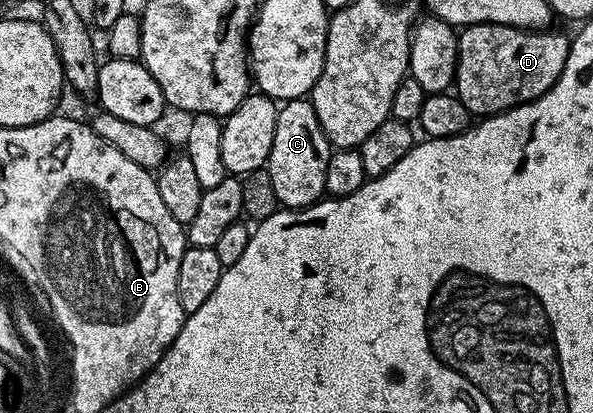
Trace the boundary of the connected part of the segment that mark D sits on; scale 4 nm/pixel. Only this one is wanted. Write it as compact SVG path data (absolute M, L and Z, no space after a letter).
M470 24L459 33L457 42L457 64L454 81L454 94L466 106L466 110L476 118L495 116L519 104L537 100L562 74L568 57L569 37L553 30L533 30L515 28L505 24Z

